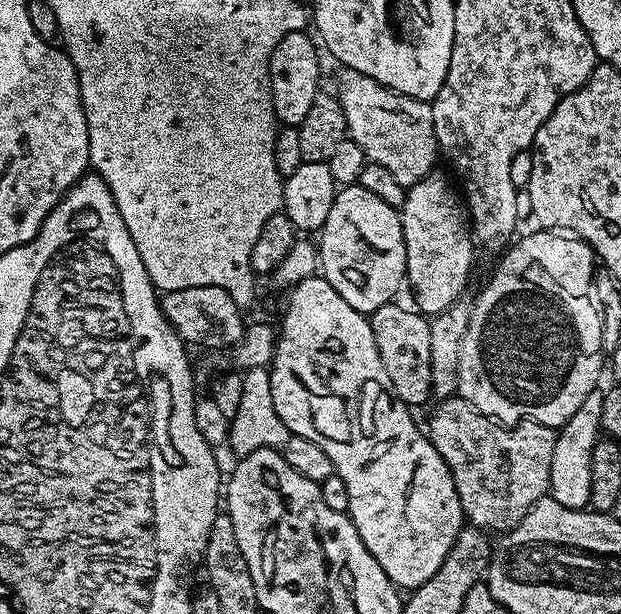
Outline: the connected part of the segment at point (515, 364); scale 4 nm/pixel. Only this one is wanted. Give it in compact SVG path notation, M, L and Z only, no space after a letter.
M562 231L537 232L520 238L503 255L482 294L473 298L468 335L460 347L457 396L503 425L535 421L557 431L576 415L580 403L591 400L590 392L598 385L602 365L593 357L603 352L602 315L593 300L582 297L595 284L594 250L582 238Z

